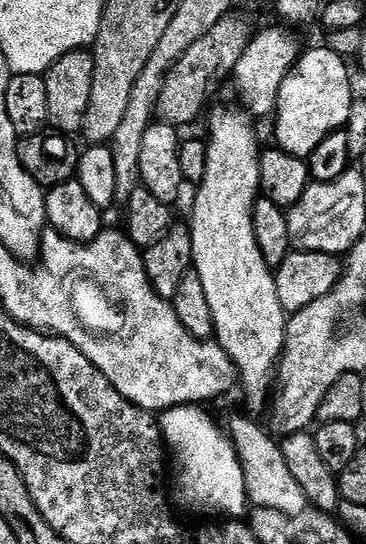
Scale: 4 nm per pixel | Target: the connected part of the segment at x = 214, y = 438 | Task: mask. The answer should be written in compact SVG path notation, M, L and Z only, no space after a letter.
M190 404L188 406L176 406L175 408L171 408L170 410L164 411L160 415L159 425L161 427L161 437L167 447L168 457L171 459L171 474L173 470L173 490L171 486L171 498L175 503L176 509L178 511L186 510L189 514L222 514L222 519L225 520L241 520L246 516L245 509L250 509L251 503L249 500L249 490L245 487L245 477L243 476L243 468L241 467L241 461L239 460L239 456L237 455L237 449L233 446L232 437L228 433L225 434L223 431L217 427L217 422L212 418L211 415L208 414L208 409L202 408L197 404Z

